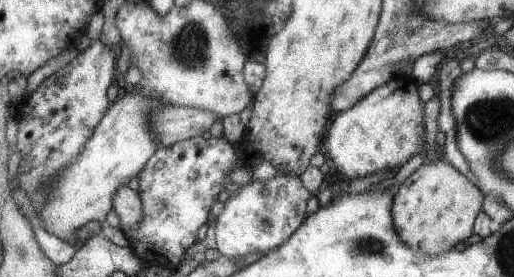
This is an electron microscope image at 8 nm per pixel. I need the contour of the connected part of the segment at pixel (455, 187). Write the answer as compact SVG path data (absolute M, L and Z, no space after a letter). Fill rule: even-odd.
M442 155L432 164L421 165L403 182L392 202L392 215L395 232L399 240L409 248L427 255L437 255L453 248L457 242L465 242L473 232L477 215L482 211L483 195L480 189L457 171L451 163L446 162Z

